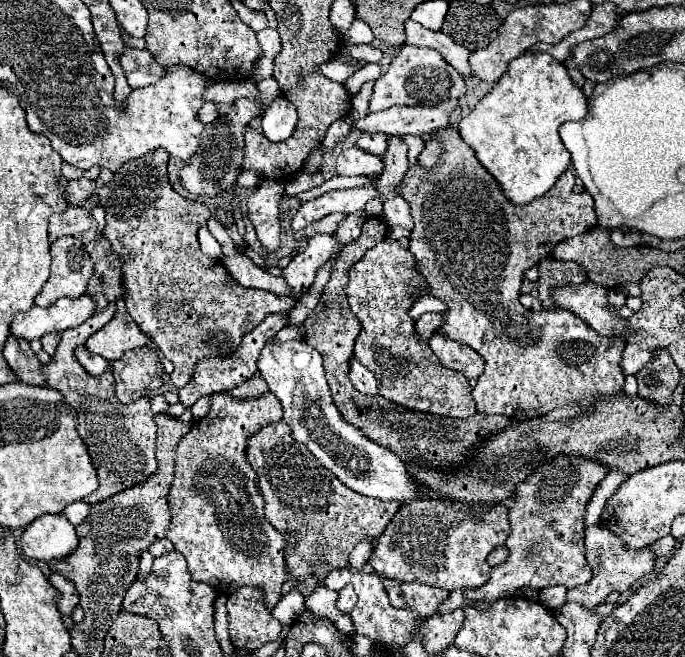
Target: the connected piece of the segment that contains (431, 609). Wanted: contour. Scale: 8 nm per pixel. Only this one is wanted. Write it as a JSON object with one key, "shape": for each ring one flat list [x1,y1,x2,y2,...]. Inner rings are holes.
{"shape":[[399,584,391,588,389,602,397,608,407,608,411,612,417,612,423,618,429,618,439,612,439,606,449,598,447,590,425,586,425,584]]}

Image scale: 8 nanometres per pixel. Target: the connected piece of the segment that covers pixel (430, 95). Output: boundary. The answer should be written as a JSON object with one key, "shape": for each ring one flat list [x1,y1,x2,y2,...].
{"shape":[[403,44,401,50,391,60,387,72,375,82,368,113,383,110,395,104,405,104,405,106,439,104,441,100,459,98,461,94,465,94,463,76,453,66,449,66,439,52,431,48]]}

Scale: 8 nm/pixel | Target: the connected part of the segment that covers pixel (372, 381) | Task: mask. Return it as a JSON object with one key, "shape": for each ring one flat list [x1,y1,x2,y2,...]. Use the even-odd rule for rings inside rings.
{"shape":[[351,360,349,378,351,378,353,386,359,392,363,392,363,394,379,394,379,380,365,366,361,366,357,360]]}

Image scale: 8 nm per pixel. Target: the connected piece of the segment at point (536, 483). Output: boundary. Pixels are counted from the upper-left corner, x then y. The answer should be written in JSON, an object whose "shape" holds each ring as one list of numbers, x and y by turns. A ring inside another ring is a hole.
{"shape":[[555,456,543,468,529,474,529,478,517,486,513,502,507,502,509,520,513,524,513,532,505,542,509,548,507,562,493,566,489,582,481,588,463,590,465,600,495,602,513,596,515,590,523,586,543,590,547,586,577,588,587,584,591,580,591,568,583,554,583,514,585,504,605,474,605,466,577,456]]}

